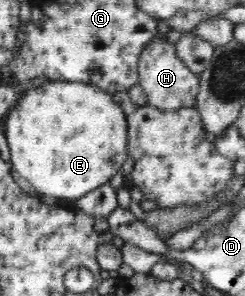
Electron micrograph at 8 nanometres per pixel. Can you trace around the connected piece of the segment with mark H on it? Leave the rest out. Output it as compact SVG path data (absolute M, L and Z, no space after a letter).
M167 37L153 38L141 52L138 61L138 83L143 86L145 95L147 96L148 105L163 112L175 111L183 109L183 107L193 107L199 91L200 79L199 75L193 73L177 55L175 44L170 43Z

